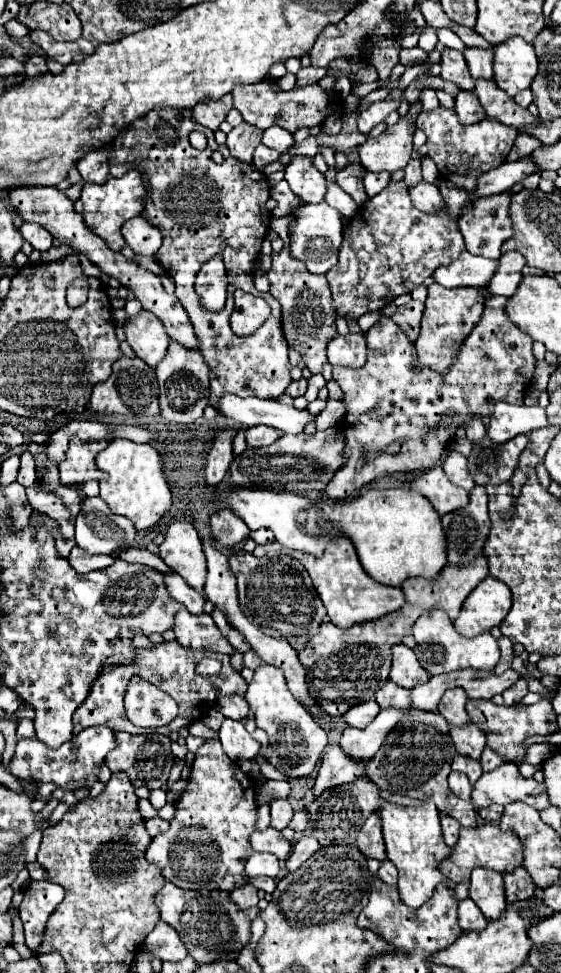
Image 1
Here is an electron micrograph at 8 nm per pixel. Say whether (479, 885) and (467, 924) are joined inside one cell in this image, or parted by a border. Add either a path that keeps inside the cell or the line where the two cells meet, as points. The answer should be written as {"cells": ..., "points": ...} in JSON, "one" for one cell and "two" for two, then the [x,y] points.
{"cells":"two","points":[[469,897],[475,902],[475,905],[479,907],[479,909],[483,912],[483,915],[485,915],[485,917],[490,922]]}

